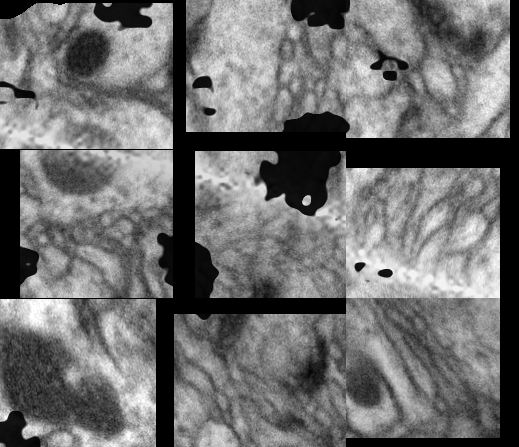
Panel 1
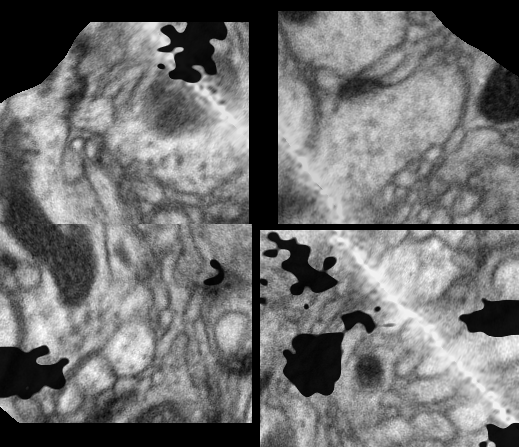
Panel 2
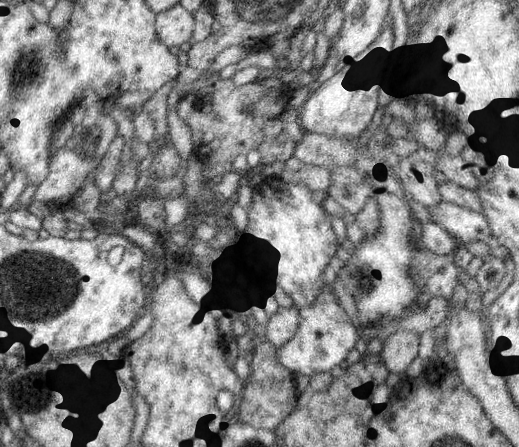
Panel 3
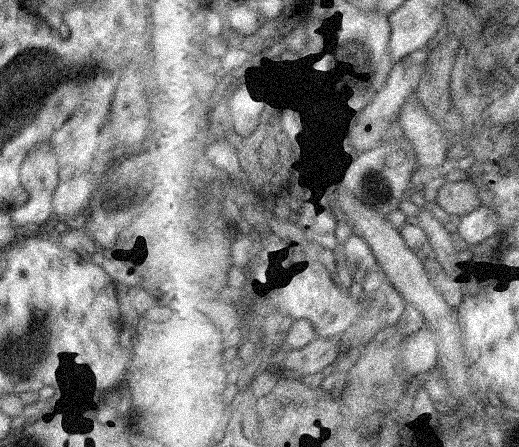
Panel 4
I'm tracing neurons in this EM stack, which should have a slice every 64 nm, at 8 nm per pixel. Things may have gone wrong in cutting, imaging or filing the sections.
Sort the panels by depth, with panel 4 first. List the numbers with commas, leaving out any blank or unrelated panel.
4, 2, 1, 3

